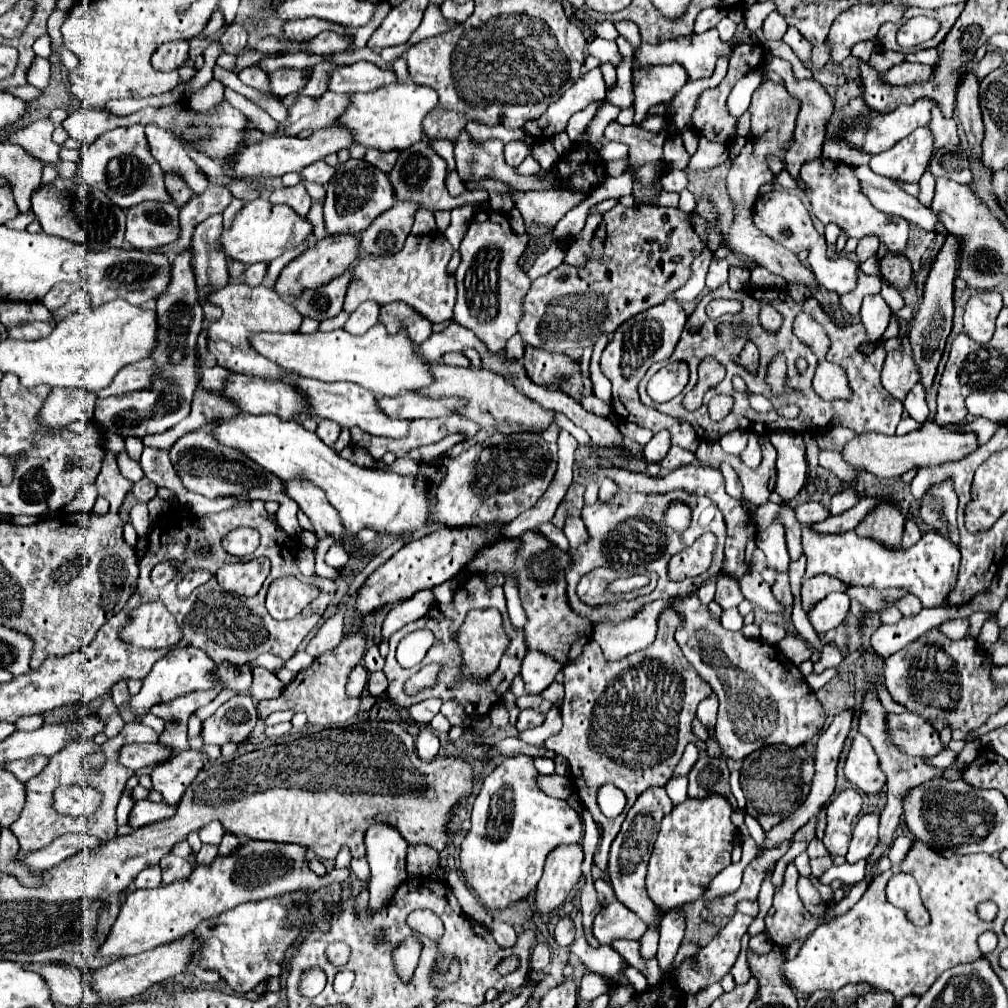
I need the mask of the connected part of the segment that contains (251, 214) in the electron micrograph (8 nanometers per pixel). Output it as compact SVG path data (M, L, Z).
M258 197L246 203L240 213L234 217L234 223L228 231L222 231L220 247L226 255L250 265L250 263L270 263L288 249L296 249L302 243L312 239L312 223L306 217L300 217L292 207L274 205L266 197Z

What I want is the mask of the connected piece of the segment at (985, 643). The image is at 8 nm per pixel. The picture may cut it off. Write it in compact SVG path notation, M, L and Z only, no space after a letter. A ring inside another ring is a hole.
M996 615L988 617L984 627L982 627L982 633L978 637L980 647L982 649L990 649L990 645L994 645L998 641L998 631L1000 631L1000 627L998 627L998 621L996 621Z

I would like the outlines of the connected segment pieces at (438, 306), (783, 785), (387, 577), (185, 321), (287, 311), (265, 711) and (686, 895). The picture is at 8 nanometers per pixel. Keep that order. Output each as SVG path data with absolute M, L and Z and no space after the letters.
M410 233L404 247L394 255L364 255L352 271L350 287L344 299L344 311L354 313L364 301L376 301L380 305L404 301L432 323L450 321L456 299L456 279L448 273L452 251L454 249L442 233L430 233L422 237Z
M770 745L750 753L744 759L740 785L746 795L746 811L758 819L764 831L770 831L778 821L782 821L790 811L794 811L810 791L814 775L814 757L806 751L806 747L782 747Z
M462 527L462 529L436 529L420 539L408 541L394 557L380 565L364 583L358 595L358 613L370 613L382 605L390 605L400 599L410 599L416 591L432 589L448 579L454 579L468 563L482 551L482 539L486 535L498 535L502 527Z
M192 251L176 255L172 265L172 281L164 295L158 297L158 347L152 357L160 365L160 375L154 379L152 387L132 391L130 395L106 397L96 401L94 417L122 437L144 437L152 433L164 433L166 429L180 423L190 413L190 403L194 389L198 385L196 373L196 337L202 331L202 305L198 303L196 279L192 267Z
M228 283L224 289L216 291L214 295L208 297L210 303L220 305L222 307L222 317L208 329L208 351L216 357L216 361L226 367L232 373L238 375L250 375L252 379L282 379L282 381L296 381L294 375L286 375L286 371L282 371L282 367L276 367L274 363L270 363L270 359L266 359L264 355L258 355L258 351L254 351L254 347L250 347L250 335L256 335L258 331L298 331L302 325L302 315L282 297L276 295L276 291L266 289L262 285L258 287L248 287L244 283Z
M364 627L354 631L354 633L346 633L342 637L342 641L330 649L324 651L320 657L316 657L312 661L312 665L304 671L300 671L296 675L296 679L284 687L284 691L280 693L280 697L276 699L264 699L258 701L258 715L260 719L266 719L270 713L274 711L304 711L308 715L308 723L312 725L344 725L348 719L352 719L358 711L360 711L360 697L350 697L346 693L346 679L348 679L348 671L354 667L354 663L358 663L366 653L366 633Z
M708 795L706 799L686 799L662 819L646 875L646 891L662 913L670 907L702 899L710 879L732 863L730 853L736 845L738 829L730 815L732 805L728 799L722 799L722 795Z

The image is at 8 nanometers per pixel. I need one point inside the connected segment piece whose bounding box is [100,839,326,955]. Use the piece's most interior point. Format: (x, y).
(259, 869)

